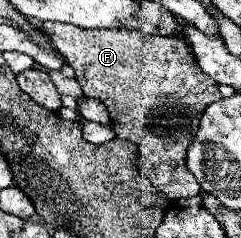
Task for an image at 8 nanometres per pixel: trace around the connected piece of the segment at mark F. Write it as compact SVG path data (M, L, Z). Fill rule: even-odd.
M43 22L41 30L75 70L85 96L105 104L117 138L137 144L139 172L171 200L197 196L201 188L185 166L185 150L205 106L221 100L221 94L217 82L201 72L189 46L173 36L141 40L129 30L85 30L61 22Z

